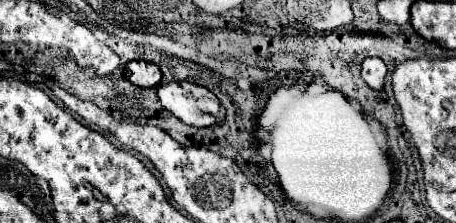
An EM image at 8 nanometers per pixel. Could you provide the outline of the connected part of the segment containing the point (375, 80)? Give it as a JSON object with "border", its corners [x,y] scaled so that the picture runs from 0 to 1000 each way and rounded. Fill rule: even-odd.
{"border":[[[800,260],[792,278],[792,341],[818,404],[840,395],[844,332],[849,332],[849,296],[844,296],[844,278],[836,260]]]}

